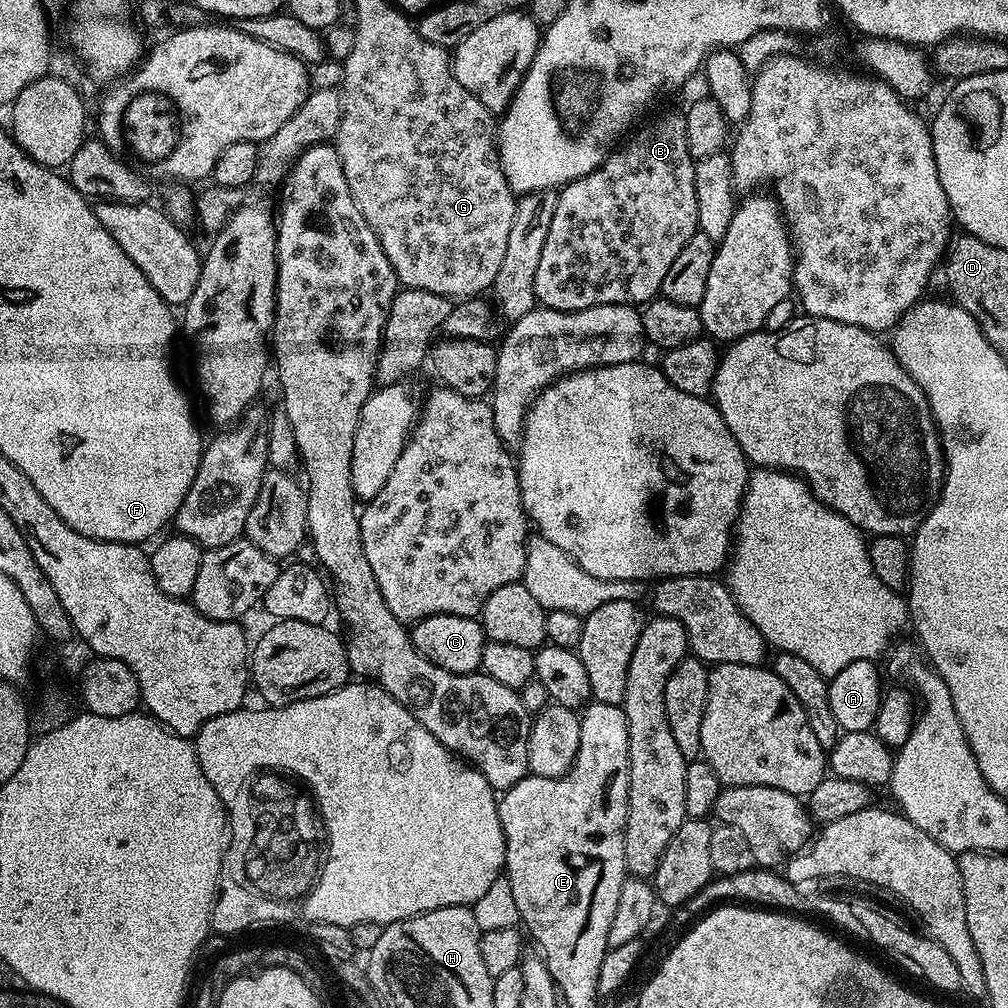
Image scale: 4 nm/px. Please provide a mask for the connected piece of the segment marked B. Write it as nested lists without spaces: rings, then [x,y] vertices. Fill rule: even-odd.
[[[680,110],[664,112],[661,116],[654,117],[649,124],[643,124],[641,123],[619,147],[609,152],[606,159],[593,172],[577,180],[571,180],[559,189],[558,207],[554,210],[554,219],[550,221],[550,231],[547,232],[546,242],[542,245],[542,259],[539,260],[538,270],[534,274],[534,294],[543,307],[563,312],[577,312],[586,310],[590,306],[606,306],[607,304],[643,306],[649,300],[655,300],[661,295],[662,278],[666,278],[666,273],[670,270],[670,265],[674,263],[674,258],[678,258],[682,246],[686,246],[688,239],[698,230],[698,194],[694,190],[696,161],[693,160],[686,146],[684,112]]]

